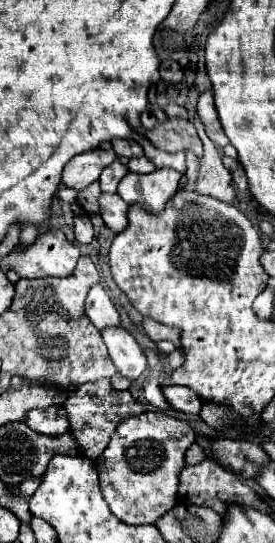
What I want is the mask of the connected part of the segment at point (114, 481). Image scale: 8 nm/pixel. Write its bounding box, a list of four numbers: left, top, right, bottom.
[95,410,195,524]

